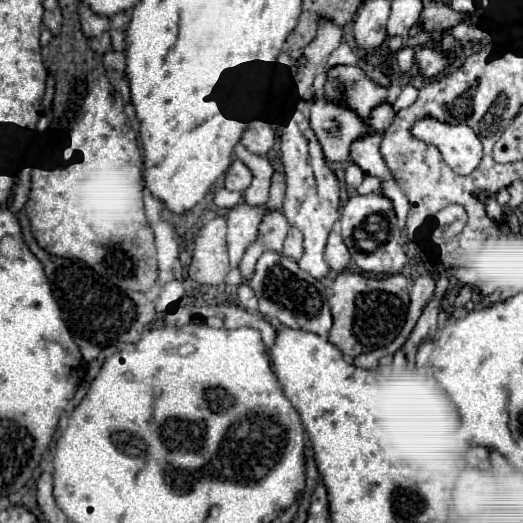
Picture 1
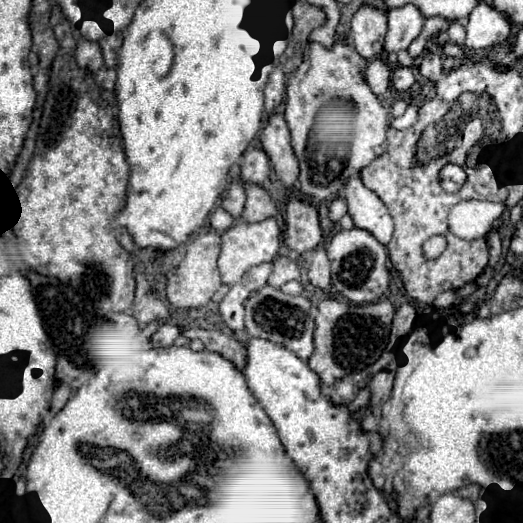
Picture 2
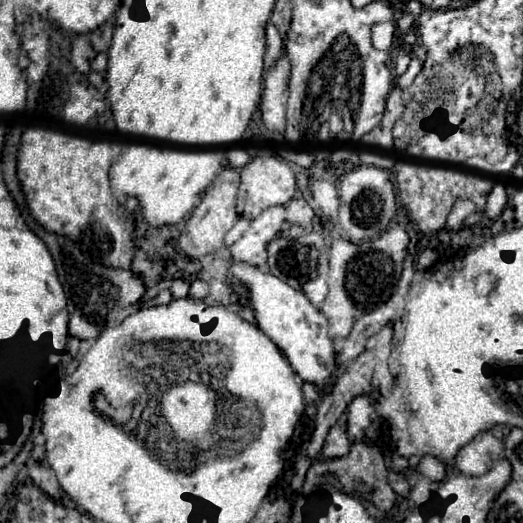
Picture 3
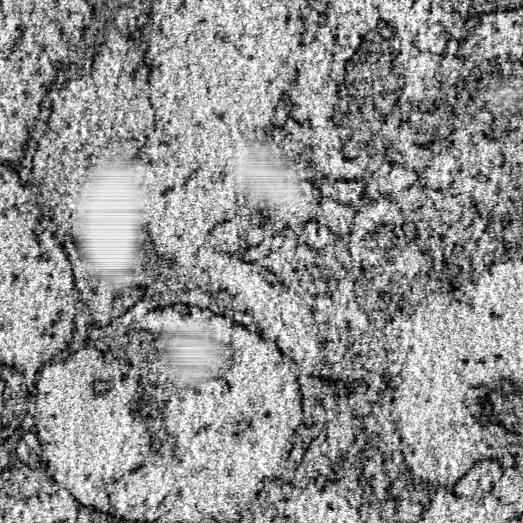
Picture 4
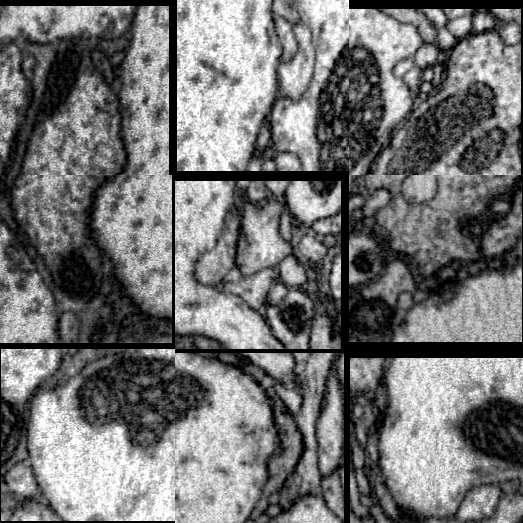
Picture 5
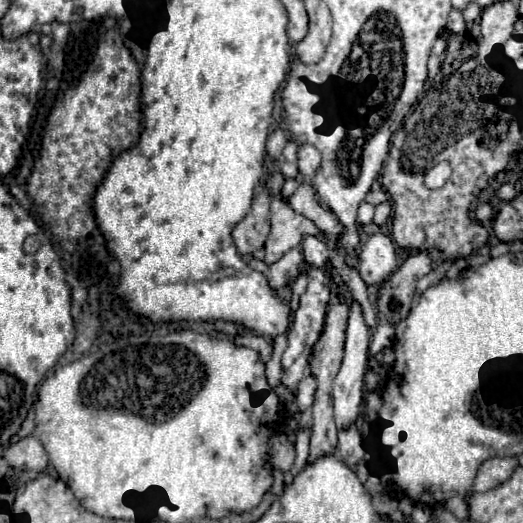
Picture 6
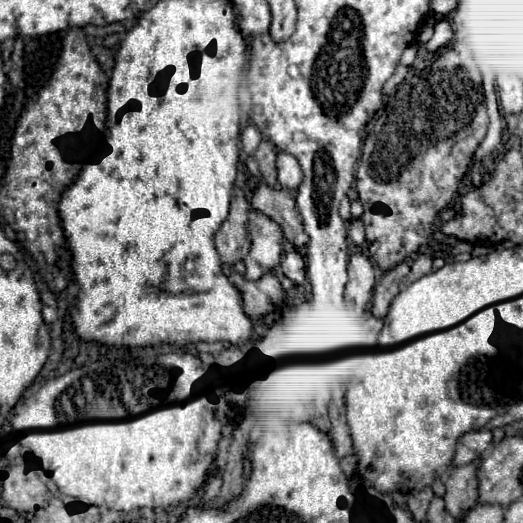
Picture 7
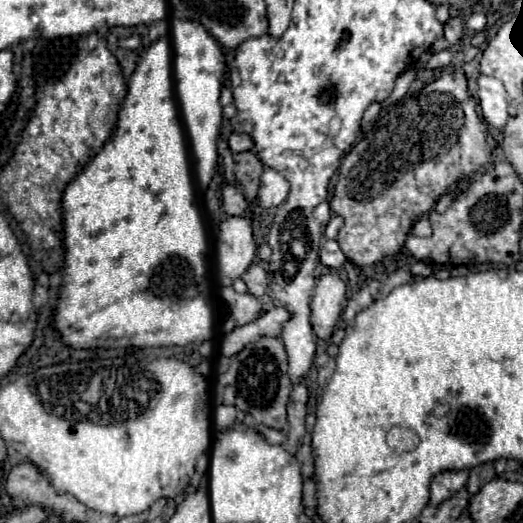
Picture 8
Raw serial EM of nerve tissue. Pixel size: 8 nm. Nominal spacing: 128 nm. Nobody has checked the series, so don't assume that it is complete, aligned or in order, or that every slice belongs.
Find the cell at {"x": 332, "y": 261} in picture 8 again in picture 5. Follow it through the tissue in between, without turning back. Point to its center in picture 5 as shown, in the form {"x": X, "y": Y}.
{"x": 380, "y": 198}

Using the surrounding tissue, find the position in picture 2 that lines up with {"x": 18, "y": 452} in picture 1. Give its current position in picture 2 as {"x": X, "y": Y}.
{"x": 0, "y": 466}

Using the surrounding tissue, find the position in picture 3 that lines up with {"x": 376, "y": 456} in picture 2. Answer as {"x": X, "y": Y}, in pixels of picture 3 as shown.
{"x": 397, "y": 394}

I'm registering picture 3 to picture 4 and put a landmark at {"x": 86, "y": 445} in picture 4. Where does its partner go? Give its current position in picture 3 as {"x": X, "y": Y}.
{"x": 90, "y": 459}

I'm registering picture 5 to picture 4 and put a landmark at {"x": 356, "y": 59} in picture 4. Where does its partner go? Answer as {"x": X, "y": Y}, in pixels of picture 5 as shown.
{"x": 338, "y": 80}

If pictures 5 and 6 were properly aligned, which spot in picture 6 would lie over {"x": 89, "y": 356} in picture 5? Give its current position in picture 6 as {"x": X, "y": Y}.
{"x": 106, "y": 339}

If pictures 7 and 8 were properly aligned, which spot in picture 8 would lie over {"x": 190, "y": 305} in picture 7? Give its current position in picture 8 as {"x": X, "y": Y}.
{"x": 200, "y": 302}

